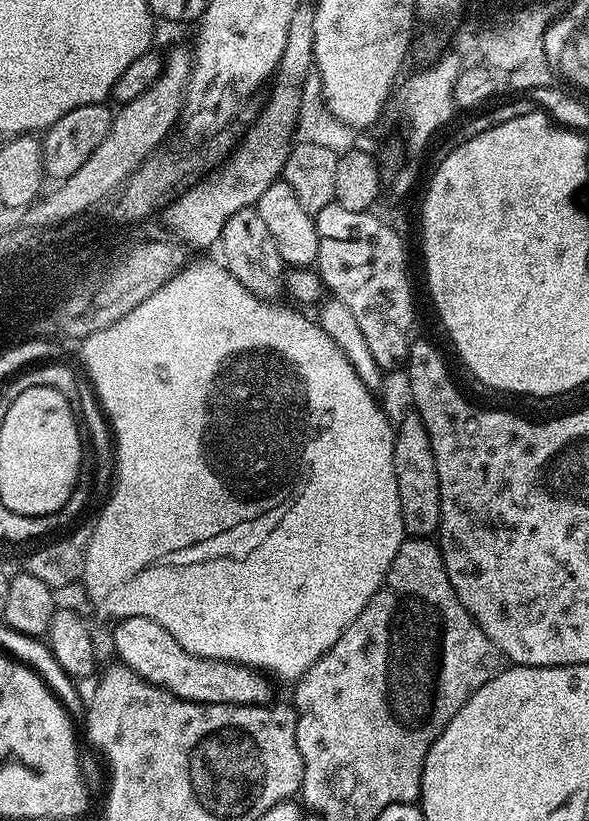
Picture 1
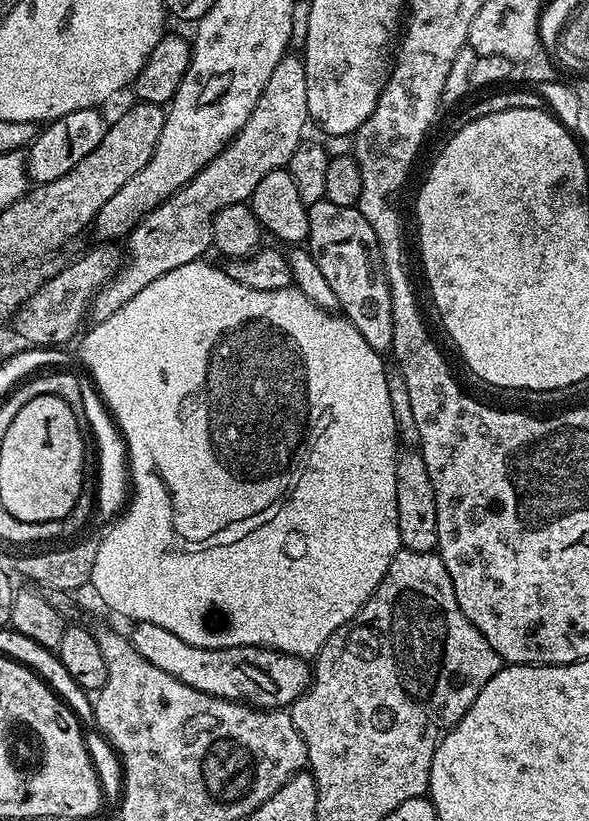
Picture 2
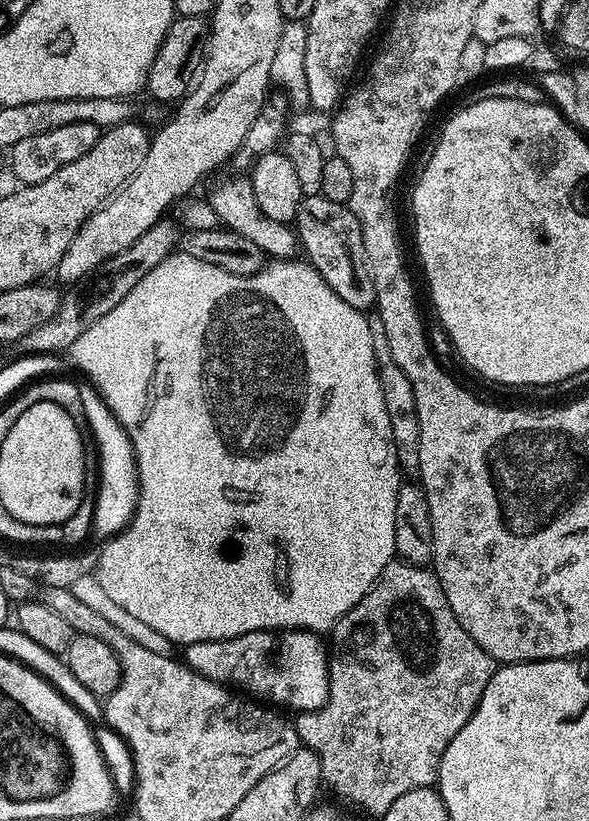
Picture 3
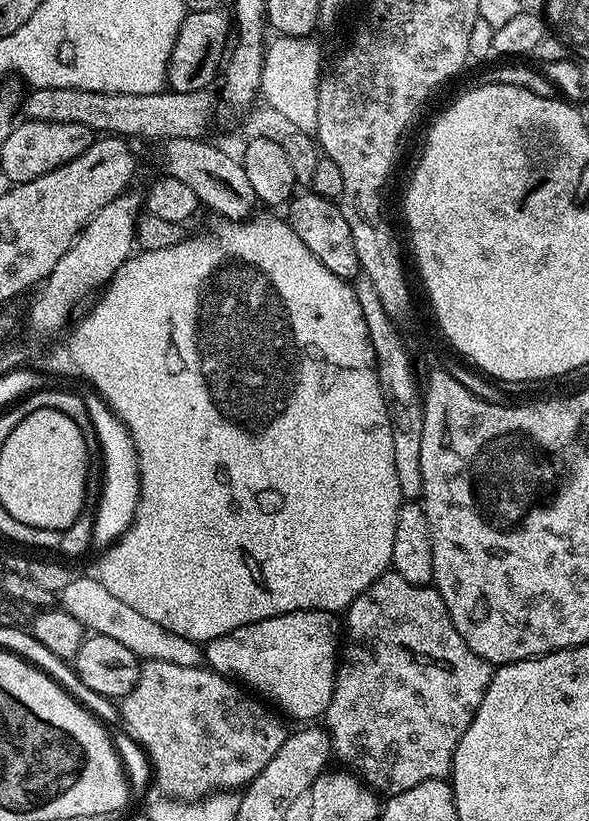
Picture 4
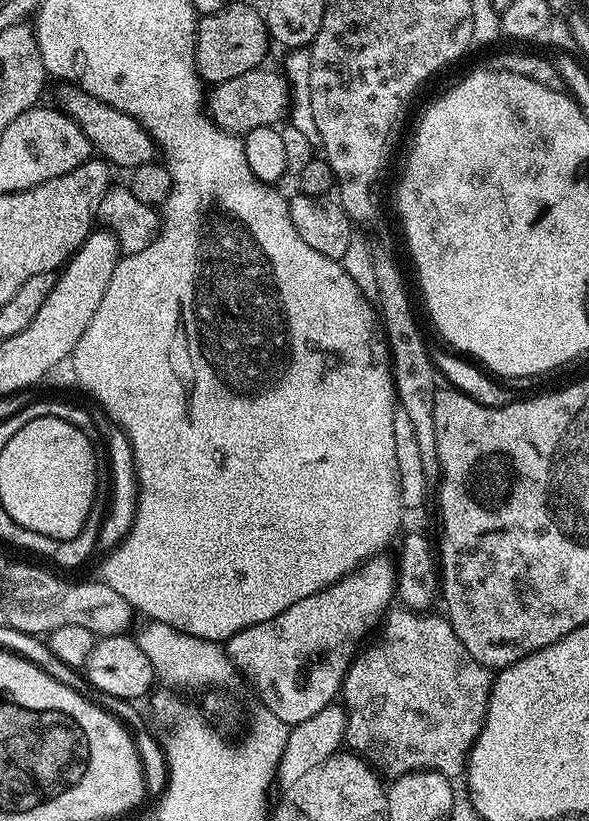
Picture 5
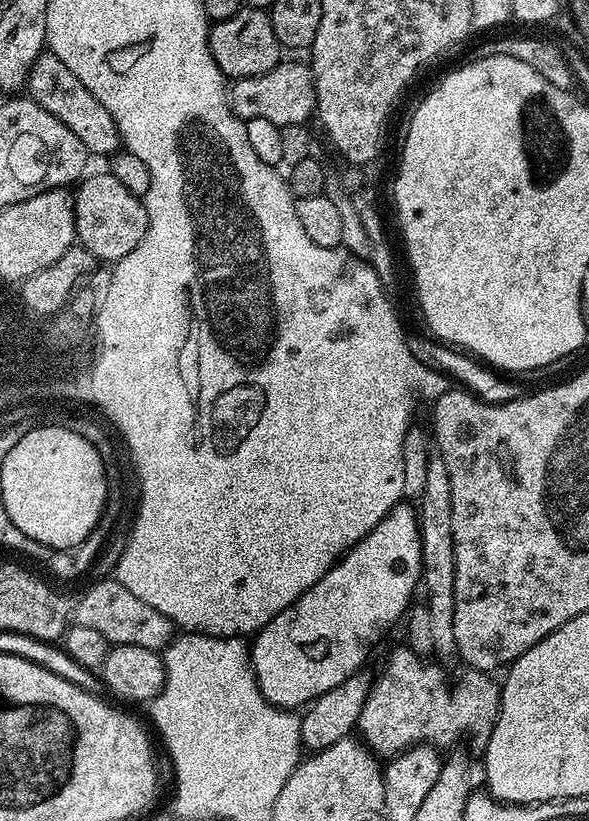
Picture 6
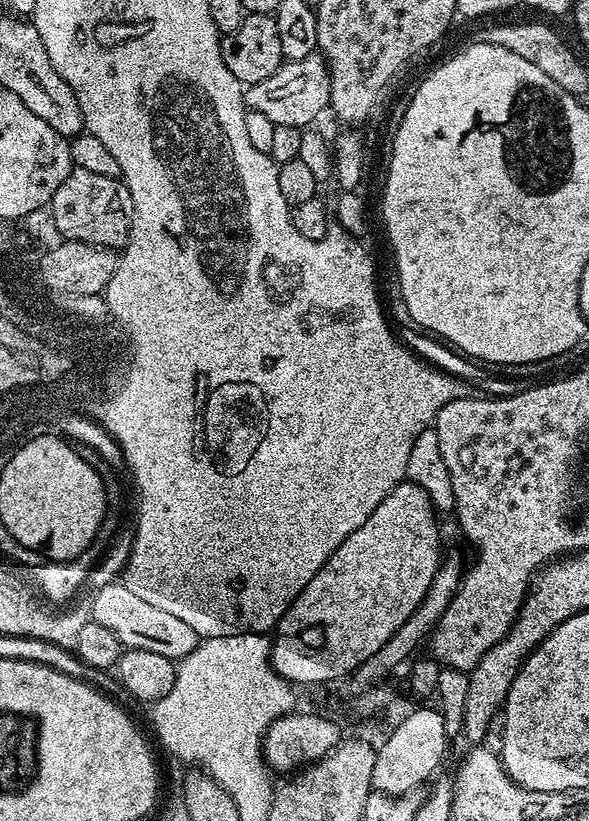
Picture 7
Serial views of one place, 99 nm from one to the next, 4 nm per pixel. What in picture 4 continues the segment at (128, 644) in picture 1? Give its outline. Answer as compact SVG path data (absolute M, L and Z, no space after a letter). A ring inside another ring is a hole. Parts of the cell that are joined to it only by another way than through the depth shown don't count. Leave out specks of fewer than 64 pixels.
M318 610L287 612L285 616L238 626L230 634L207 641L202 656L212 671L247 686L265 701L273 700L268 702L285 717L312 722L315 716L323 717L334 690L338 667L336 620L333 613Z

